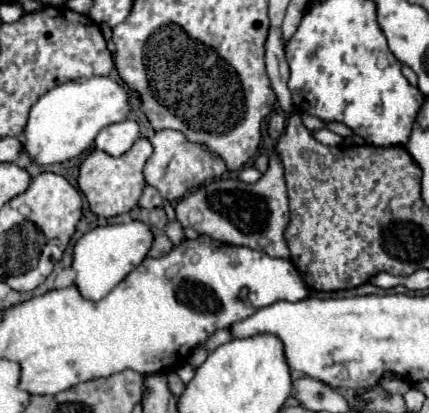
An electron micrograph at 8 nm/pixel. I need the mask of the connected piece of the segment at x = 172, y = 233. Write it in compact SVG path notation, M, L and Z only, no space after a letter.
M170 221L164 231L166 231L168 239L170 239L174 245L180 245L180 243L184 241L184 229L182 229L182 225L180 225L178 221Z

